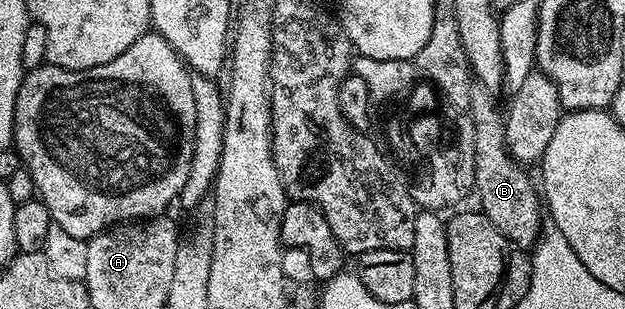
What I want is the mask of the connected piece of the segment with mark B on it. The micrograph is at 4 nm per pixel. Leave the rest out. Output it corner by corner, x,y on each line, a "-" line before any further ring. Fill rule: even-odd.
473,84
470,91
470,107
467,117
474,123
474,147
476,148
475,196
480,196
479,208
488,216
494,227
515,246
533,244
542,228
542,205
538,189
508,156
504,143
504,117
496,110
493,90
487,85
-
537,197
537,199
536,199
-
541,213
541,217
540,217

